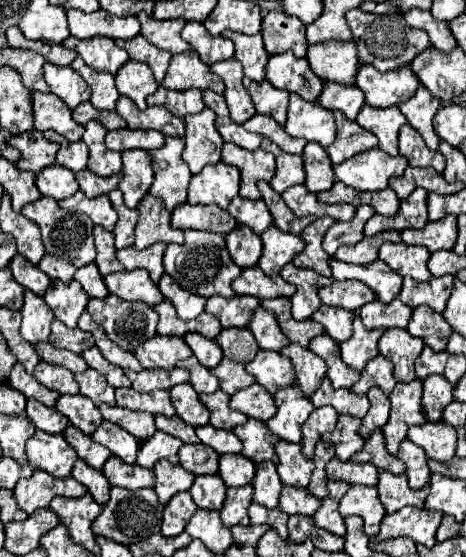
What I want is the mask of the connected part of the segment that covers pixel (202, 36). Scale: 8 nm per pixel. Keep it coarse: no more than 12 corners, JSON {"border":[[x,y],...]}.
{"border":[[186,22],[182,38],[206,64],[234,58],[232,40]]}

